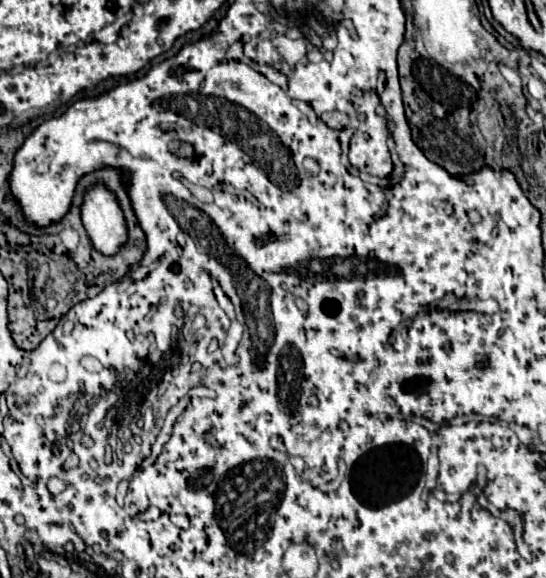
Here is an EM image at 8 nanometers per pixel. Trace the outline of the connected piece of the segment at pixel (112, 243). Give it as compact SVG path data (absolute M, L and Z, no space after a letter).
M96 185L86 193L82 223L92 239L94 249L104 255L114 255L128 239L122 209L114 195L102 185Z

